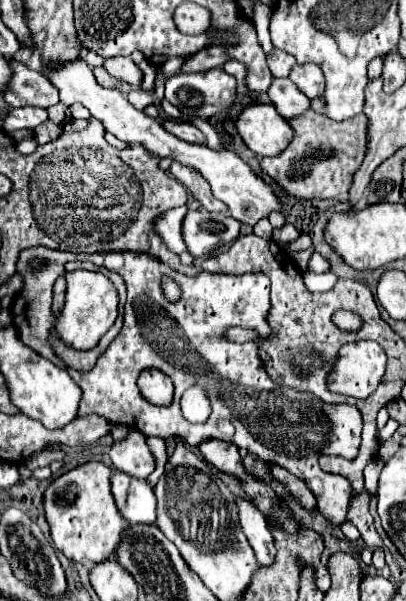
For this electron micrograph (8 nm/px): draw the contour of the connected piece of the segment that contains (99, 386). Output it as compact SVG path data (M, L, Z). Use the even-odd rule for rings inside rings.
M123 251L121 255L125 259L121 275L127 285L123 333L109 343L91 371L81 373L67 367L69 375L83 389L79 417L97 413L111 423L127 425L147 437L167 439L179 435L193 447L199 447L205 439L221 439L239 449L243 447L305 481L325 519L341 525L353 501L351 483L345 477L323 473L317 459L321 455L357 457L363 429L359 409L353 405L327 405L313 393L275 385L259 359L257 341L237 345L223 337L229 327L237 325L255 329L259 339L273 335L267 321L271 309L269 277L263 273L215 275L207 271L189 277L173 271L149 253ZM163 275L171 275L183 287L183 299L179 303L167 303L161 295L159 281ZM149 367L161 369L171 377L175 399L169 407L147 403L137 391L137 377ZM189 385L203 385L211 397L213 413L205 423L195 425L181 415L179 399Z

